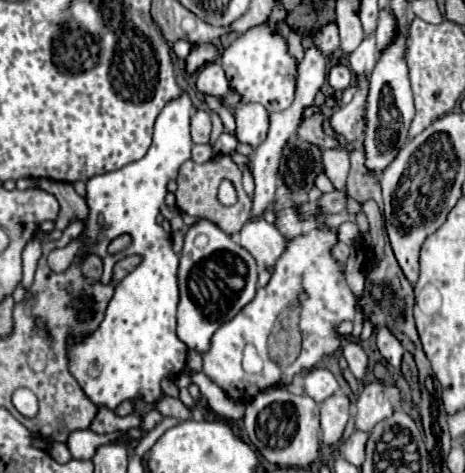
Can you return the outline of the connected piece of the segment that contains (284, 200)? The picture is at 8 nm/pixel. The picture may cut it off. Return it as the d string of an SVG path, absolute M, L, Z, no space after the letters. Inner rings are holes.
M280 185L278 187L278 201L274 203L274 211L278 213L276 227L290 239L286 251L278 259L272 279L266 287L256 291L256 297L228 323L224 323L212 337L210 351L202 355L204 359L204 373L218 383L220 389L226 391L228 397L234 401L250 401L256 397L258 391L268 389L280 383L282 371L280 367L268 357L268 335L276 321L276 317L290 305L290 301L298 301L300 305L300 331L302 331L302 365L306 369L314 367L324 355L334 353L340 347L340 339L334 327L342 321L354 319L354 293L344 281L342 263L336 261L330 253L332 245L338 241L334 231L322 231L316 217L306 221L296 217L292 205L292 193ZM245 347L255 349L261 358L263 368L246 372L242 367Z

